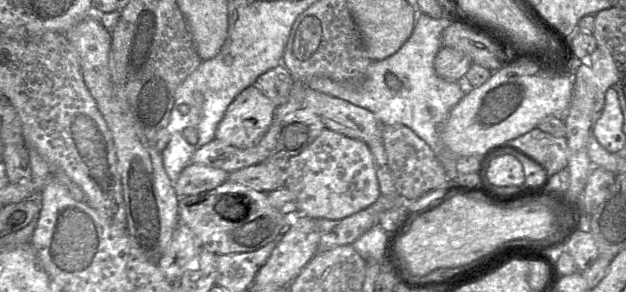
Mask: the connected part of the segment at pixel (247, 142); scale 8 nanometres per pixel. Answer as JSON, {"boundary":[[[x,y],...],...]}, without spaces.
{"boundary":[[[256,86],[243,90],[227,107],[215,139],[241,149],[257,145],[271,125],[276,105]]]}

